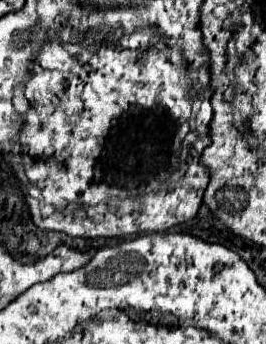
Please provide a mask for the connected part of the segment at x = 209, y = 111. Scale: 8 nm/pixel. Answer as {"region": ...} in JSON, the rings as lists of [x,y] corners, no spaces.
{"region":[[[203,100],[202,108],[197,112],[196,126],[200,127],[200,124],[204,124],[204,120],[208,122],[208,126],[213,117],[213,109],[209,100]]]}

